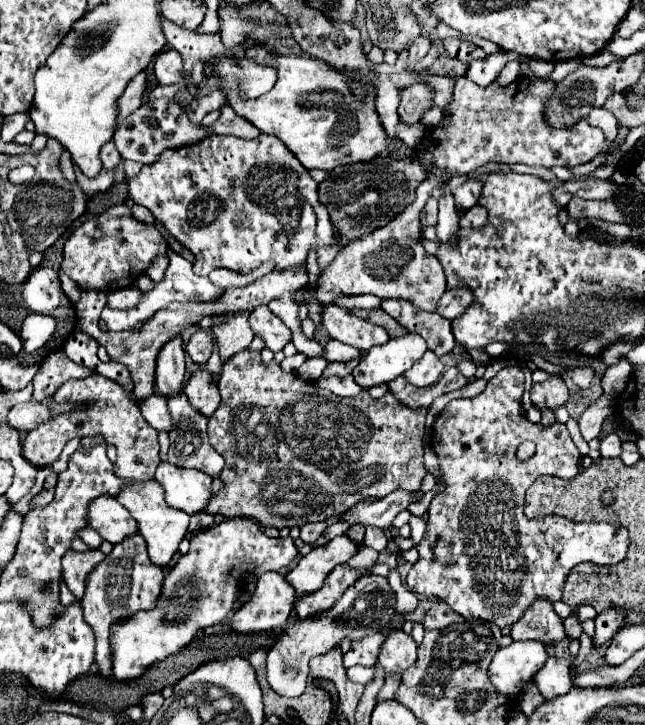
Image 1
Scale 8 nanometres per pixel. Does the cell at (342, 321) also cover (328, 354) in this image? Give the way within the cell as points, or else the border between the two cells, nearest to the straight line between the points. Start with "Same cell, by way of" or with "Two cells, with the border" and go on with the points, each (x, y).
Two cells, with the border (332, 340), (338, 340), (338, 342), (349, 344), (349, 347), (357, 348), (357, 351), (363, 352), (364, 354)

